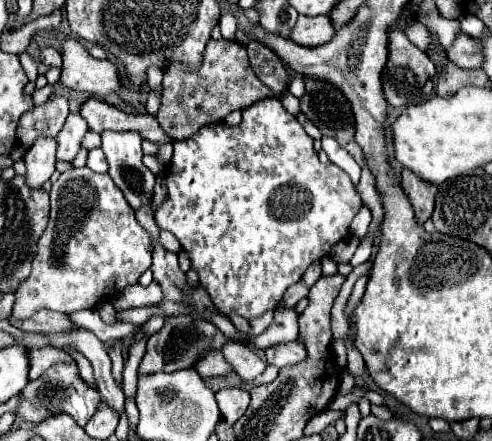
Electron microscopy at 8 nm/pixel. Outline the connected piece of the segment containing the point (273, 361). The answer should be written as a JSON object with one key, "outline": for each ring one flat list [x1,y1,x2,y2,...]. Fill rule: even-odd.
{"outline":[[301,341,289,345,275,345,265,351,265,357,267,357,267,365,275,365,275,367,295,365,297,361,305,359,305,347,301,345]]}

